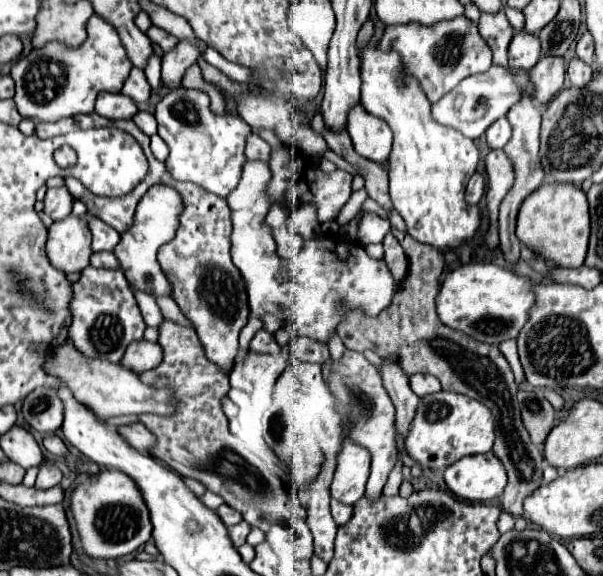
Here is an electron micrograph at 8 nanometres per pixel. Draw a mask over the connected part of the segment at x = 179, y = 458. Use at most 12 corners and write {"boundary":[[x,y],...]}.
{"boundary":[[163,320],[163,362],[179,414],[139,420],[153,456],[293,544],[291,498],[273,462],[229,432],[229,374],[191,326]]}

